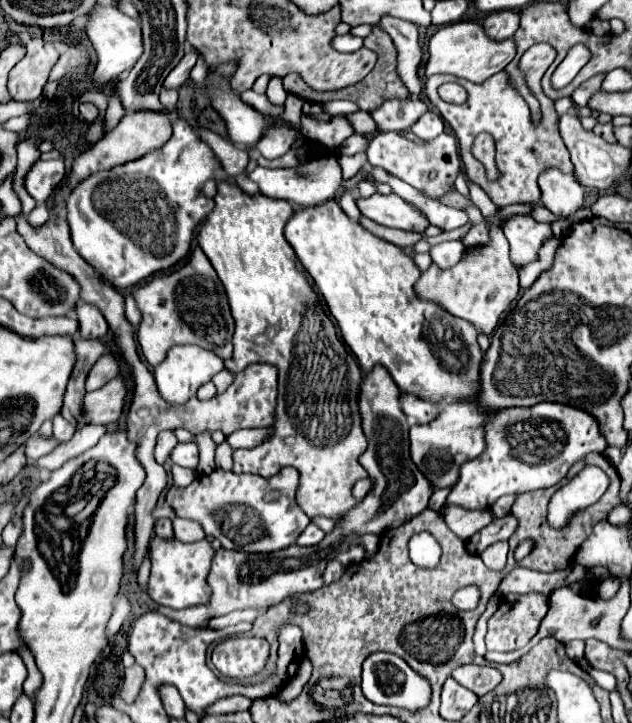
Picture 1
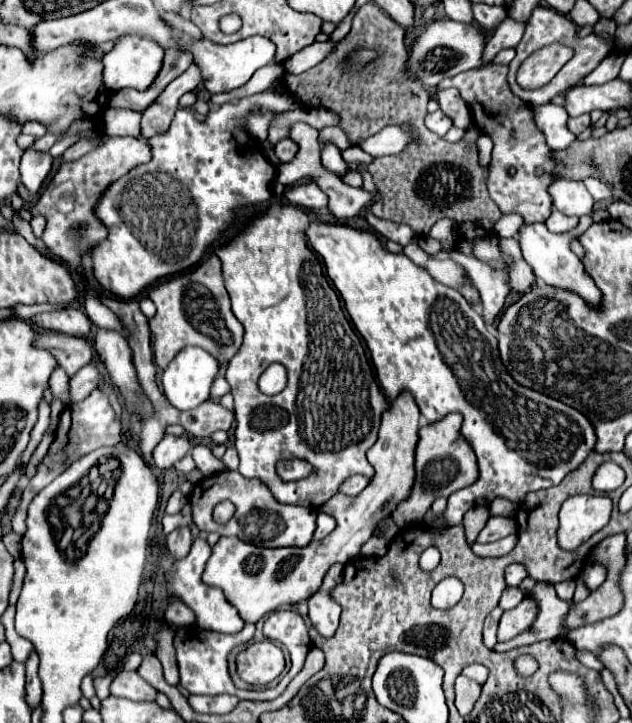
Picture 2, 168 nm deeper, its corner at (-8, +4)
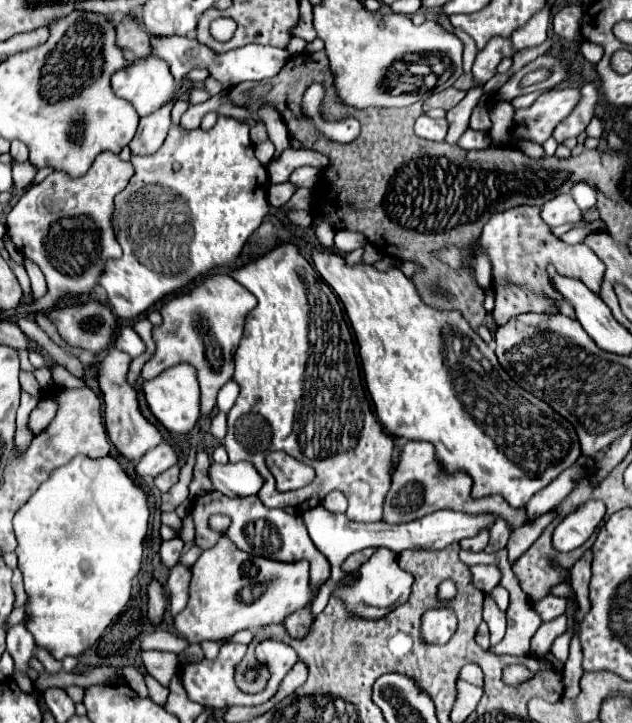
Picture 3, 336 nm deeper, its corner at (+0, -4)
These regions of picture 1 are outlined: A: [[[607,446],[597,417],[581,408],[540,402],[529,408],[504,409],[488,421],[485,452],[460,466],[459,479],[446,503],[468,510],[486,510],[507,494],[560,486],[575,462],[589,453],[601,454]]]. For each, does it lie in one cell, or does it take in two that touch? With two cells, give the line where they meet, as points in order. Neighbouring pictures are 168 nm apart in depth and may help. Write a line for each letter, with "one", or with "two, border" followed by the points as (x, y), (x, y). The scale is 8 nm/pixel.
A: one

